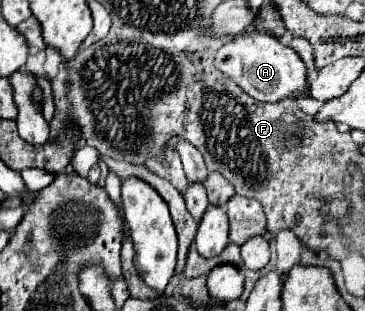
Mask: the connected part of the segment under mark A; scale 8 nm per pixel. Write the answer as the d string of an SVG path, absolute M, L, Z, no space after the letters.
M245 34L237 40L219 48L215 66L231 76L251 98L263 102L281 102L285 98L293 98L293 94L309 94L309 80L307 80L307 66L297 56L297 52L289 46L283 46L271 34Z

